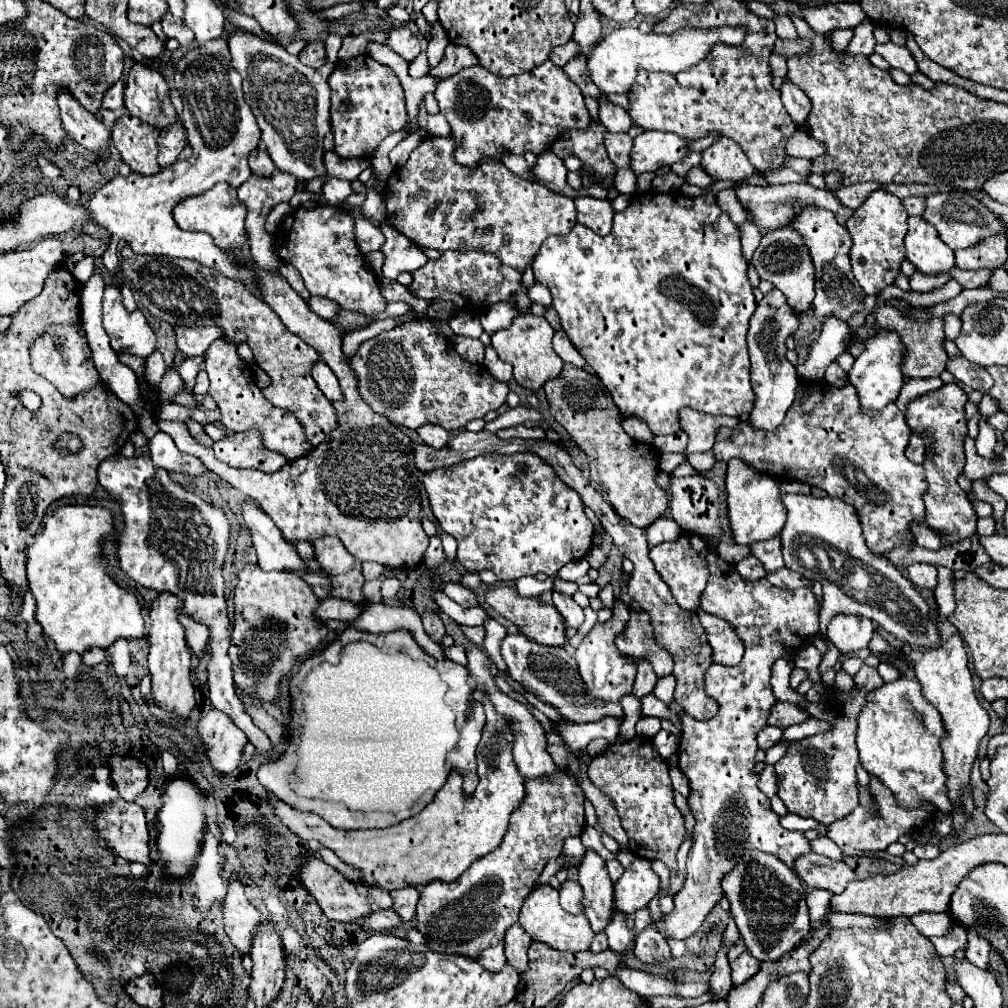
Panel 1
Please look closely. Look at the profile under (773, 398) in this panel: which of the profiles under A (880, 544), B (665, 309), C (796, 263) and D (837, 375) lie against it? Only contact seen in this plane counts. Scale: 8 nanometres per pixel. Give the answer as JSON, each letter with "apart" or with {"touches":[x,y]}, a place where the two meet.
{"A":{"touches":[783,418]},"B":{"touches":[750,363]},"C":{"touches":[785,300]},"D":"apart"}

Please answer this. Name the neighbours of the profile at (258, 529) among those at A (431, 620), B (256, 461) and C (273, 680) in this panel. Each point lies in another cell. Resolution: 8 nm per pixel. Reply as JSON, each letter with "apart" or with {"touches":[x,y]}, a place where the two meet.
{"A":"apart","B":"apart","C":{"touches":[274,569]}}

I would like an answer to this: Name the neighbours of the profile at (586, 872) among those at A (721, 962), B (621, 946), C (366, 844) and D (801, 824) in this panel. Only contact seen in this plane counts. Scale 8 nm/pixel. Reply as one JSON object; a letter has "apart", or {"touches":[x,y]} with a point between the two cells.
{"A":"apart","B":{"touches":[610,921]},"C":"apart","D":"apart"}

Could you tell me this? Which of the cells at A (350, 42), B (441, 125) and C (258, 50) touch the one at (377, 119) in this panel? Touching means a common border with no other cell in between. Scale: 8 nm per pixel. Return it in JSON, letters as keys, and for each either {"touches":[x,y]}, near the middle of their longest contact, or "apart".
{"A":{"touches":[352,57]},"B":"apart","C":{"touches":[330,105]}}

